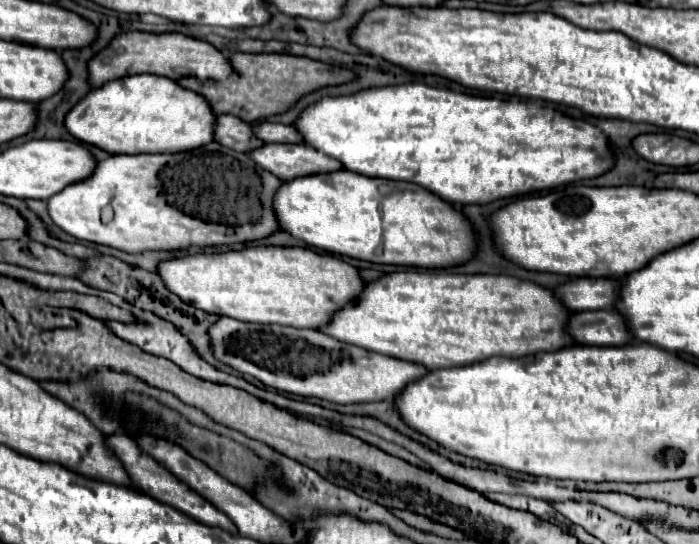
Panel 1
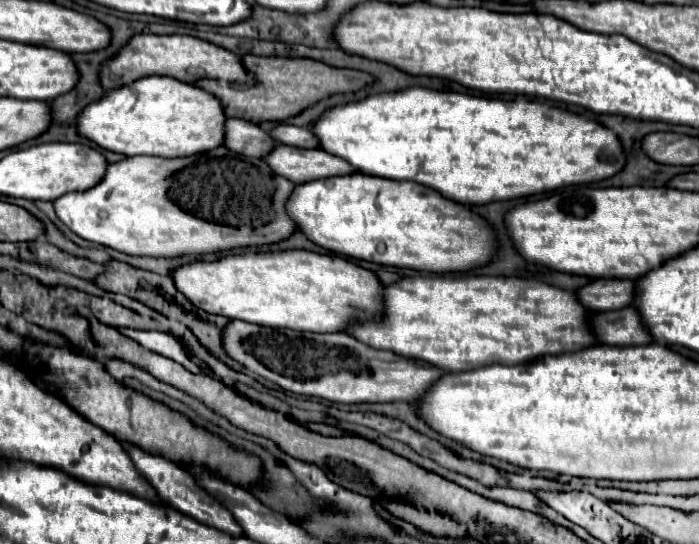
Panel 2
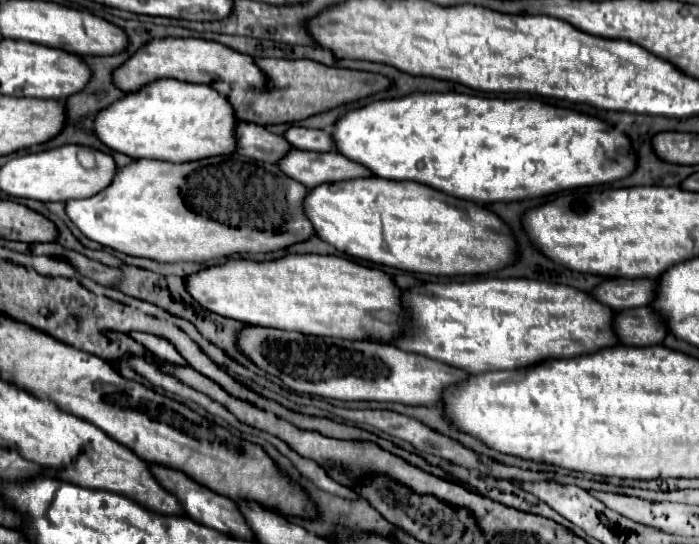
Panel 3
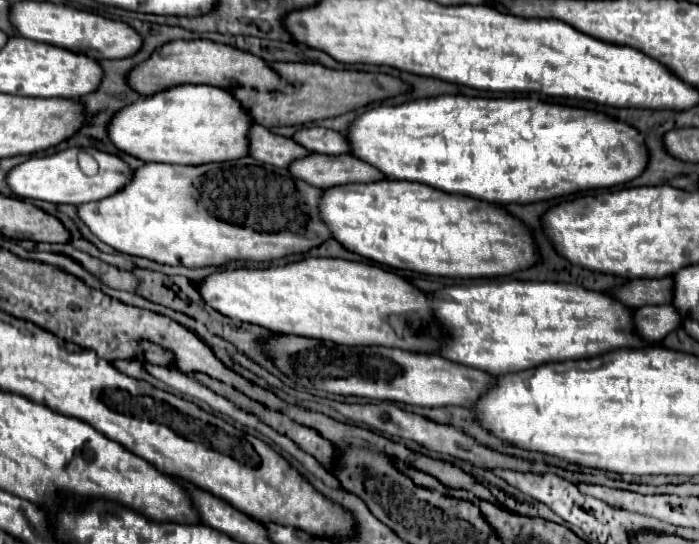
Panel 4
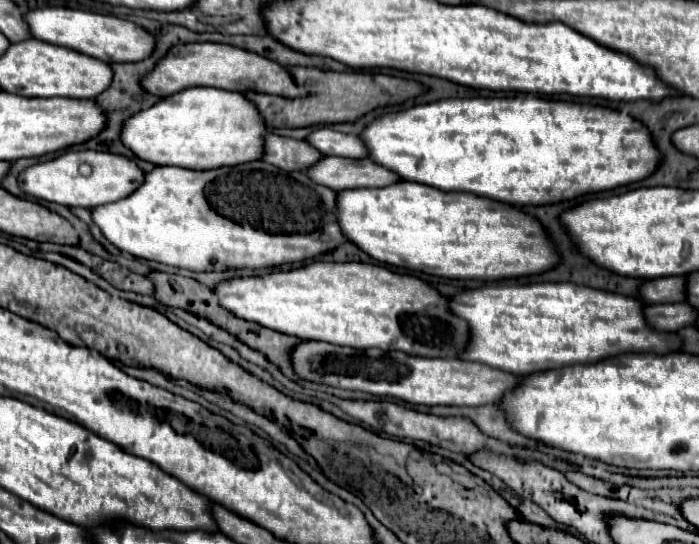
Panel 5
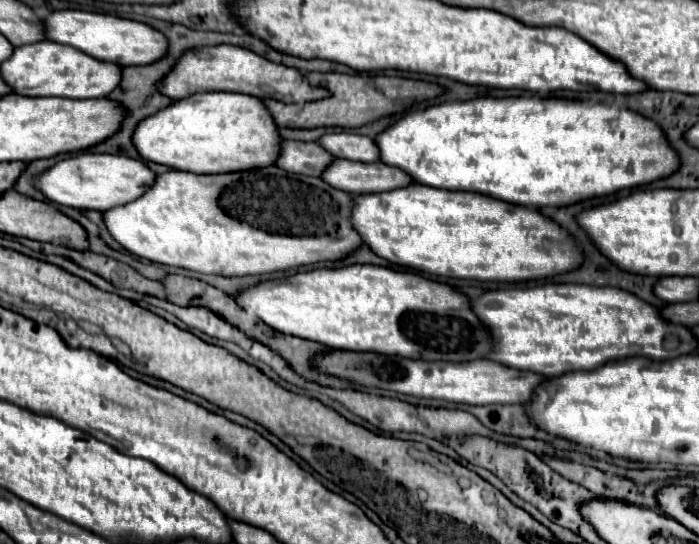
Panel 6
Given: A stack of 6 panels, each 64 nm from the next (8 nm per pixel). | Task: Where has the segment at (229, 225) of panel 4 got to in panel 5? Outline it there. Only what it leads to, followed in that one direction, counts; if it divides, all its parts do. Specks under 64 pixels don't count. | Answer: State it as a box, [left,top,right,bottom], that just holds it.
[92,160,346,272]

